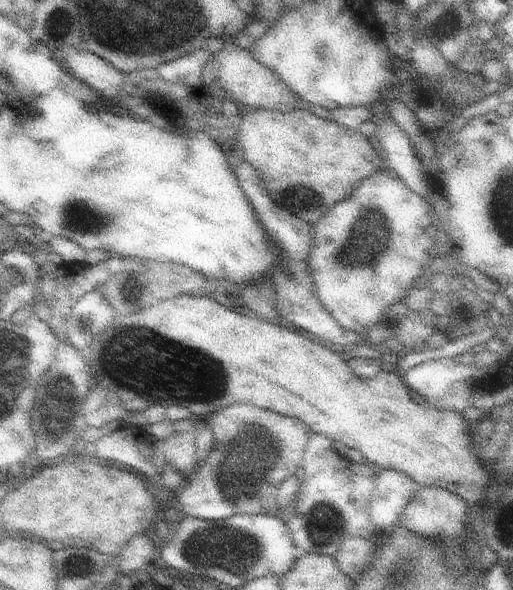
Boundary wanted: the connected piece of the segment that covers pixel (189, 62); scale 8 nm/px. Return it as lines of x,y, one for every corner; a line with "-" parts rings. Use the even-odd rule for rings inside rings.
199,49
199,51
193,51
189,55
183,55
175,61
169,61
169,63
163,63
157,73
169,81
169,83
175,83
175,85
187,85
191,89
199,89
203,85
201,81
201,71
205,67
205,63
211,59
211,53
207,49

